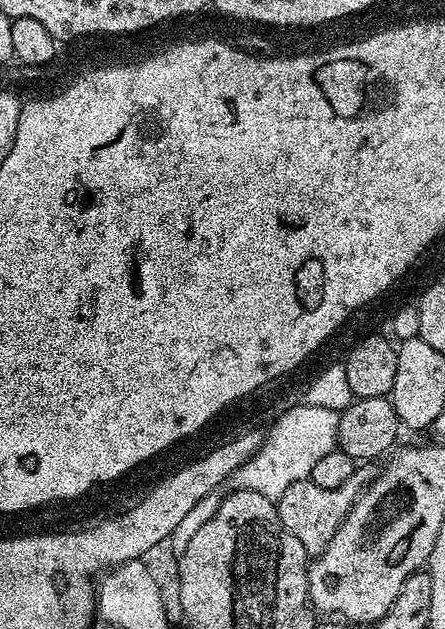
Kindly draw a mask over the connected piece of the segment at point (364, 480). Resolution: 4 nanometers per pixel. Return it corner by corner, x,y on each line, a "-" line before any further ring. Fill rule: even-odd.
369,463
362,464
351,475
351,479
343,483
343,487
328,489
327,487
315,487
315,483
311,480
300,481
291,483
291,487
287,487
287,491
283,491
283,495
276,498
277,514
283,527
287,527
287,531
291,531
291,535
295,535
299,543
303,543
306,553
310,555
322,553
327,543
331,543
335,531
339,531
339,527
353,510
353,504
373,480
375,476
373,467

